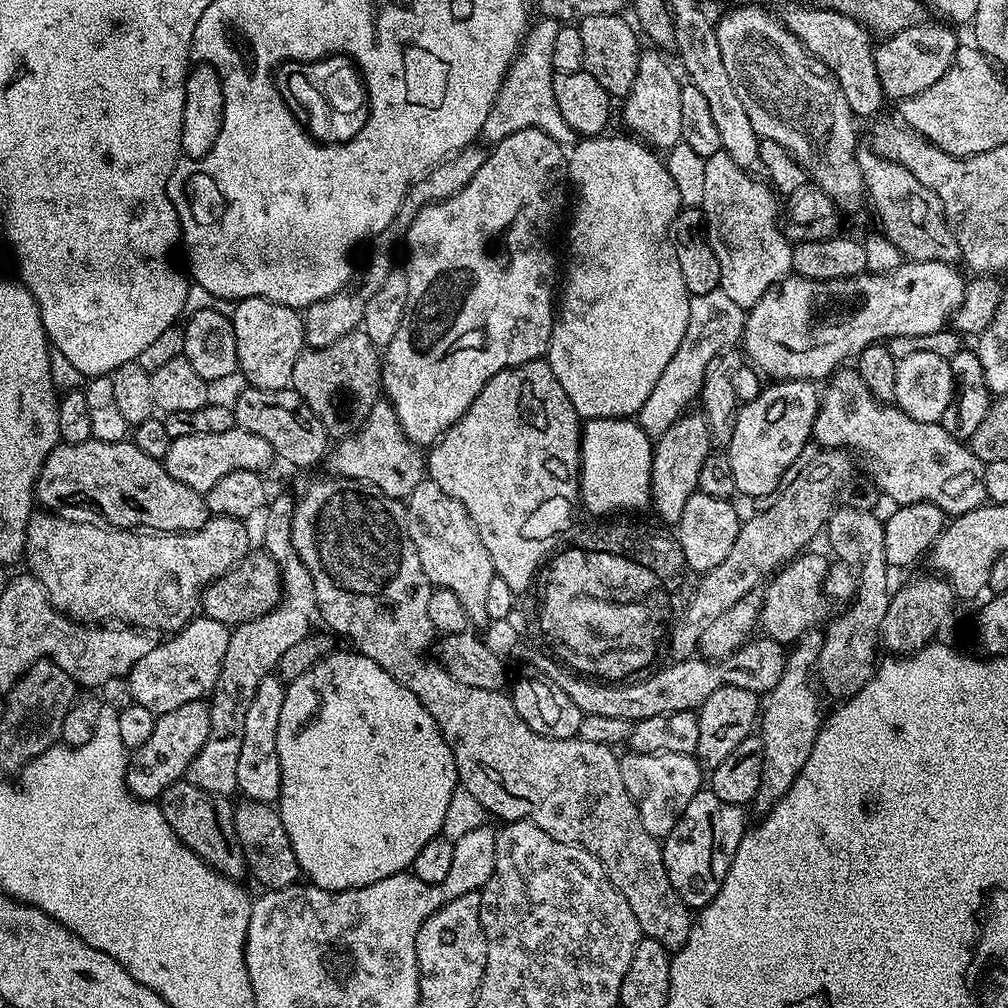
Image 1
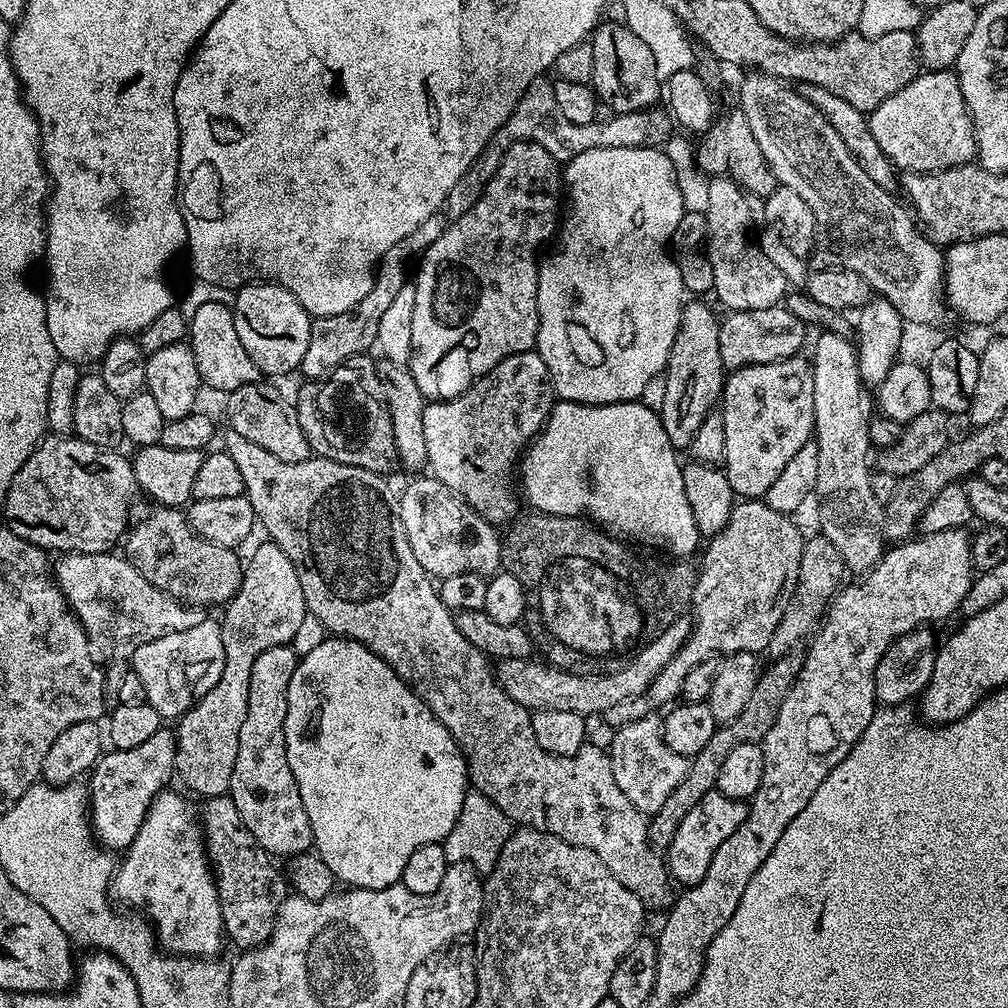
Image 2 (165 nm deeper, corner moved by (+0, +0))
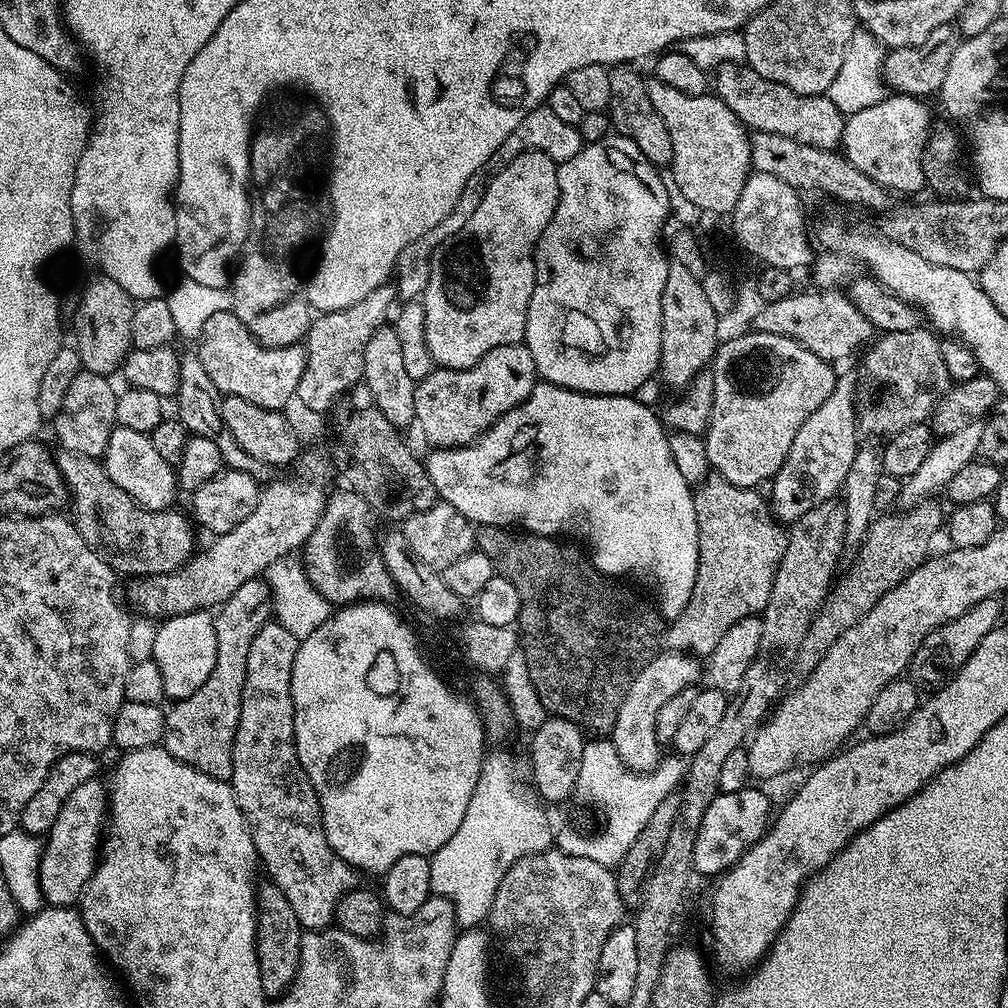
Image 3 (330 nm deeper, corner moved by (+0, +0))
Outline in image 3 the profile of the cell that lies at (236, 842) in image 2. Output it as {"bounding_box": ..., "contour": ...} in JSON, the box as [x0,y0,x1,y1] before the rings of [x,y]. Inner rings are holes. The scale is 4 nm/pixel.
{"bounding_box":[256,882,302,998],"contour":[[[264,882],[256,890],[256,953],[260,959],[262,990],[265,997],[279,998],[294,982],[300,961],[302,929],[298,914],[286,902],[286,894],[271,882]]]}

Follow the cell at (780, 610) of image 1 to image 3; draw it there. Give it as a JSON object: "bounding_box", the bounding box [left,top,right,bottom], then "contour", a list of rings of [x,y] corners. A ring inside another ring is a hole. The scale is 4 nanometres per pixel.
{"bounding_box":[662,474,788,658],"contour":[[[715,474],[709,475],[694,492],[694,518],[698,518],[698,574],[694,582],[694,594],[686,610],[677,620],[667,625],[662,637],[663,643],[672,650],[687,650],[697,657],[706,658],[718,646],[718,638],[734,626],[744,616],[763,613],[770,602],[770,590],[774,586],[774,574],[782,554],[786,554],[788,534],[783,523],[777,522],[767,499],[759,496],[756,488],[739,488],[726,478]]]}

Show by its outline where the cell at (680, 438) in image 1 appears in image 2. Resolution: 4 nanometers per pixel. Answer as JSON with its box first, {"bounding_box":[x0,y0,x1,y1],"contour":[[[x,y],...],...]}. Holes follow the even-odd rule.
{"bounding_box":[658,298,726,450],"contour":[[[692,298],[685,303],[682,319],[678,326],[678,334],[674,338],[674,346],[668,359],[668,366],[662,373],[666,377],[666,394],[662,397],[662,406],[658,410],[658,415],[666,430],[666,438],[670,438],[673,448],[677,450],[687,449],[694,434],[698,434],[698,426],[702,426],[702,418],[706,418],[709,412],[721,403],[726,379],[722,354],[718,354],[720,320],[700,300],[703,299]]]}

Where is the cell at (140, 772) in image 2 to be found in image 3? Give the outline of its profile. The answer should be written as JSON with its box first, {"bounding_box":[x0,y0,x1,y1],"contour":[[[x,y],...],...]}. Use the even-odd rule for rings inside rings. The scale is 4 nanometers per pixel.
{"bounding_box":[40,779,108,908],"contour":[[[99,779],[82,782],[82,786],[62,802],[62,810],[58,810],[54,826],[50,826],[46,833],[40,854],[40,889],[45,905],[53,908],[75,905],[94,874],[102,852],[102,833],[108,815],[108,793],[105,785],[100,783]]]}

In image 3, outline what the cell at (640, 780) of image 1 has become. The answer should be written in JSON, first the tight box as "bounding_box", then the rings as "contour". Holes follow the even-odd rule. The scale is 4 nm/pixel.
{"bounding_box":[610,650,701,772],"contour":[[[680,650],[661,651],[637,674],[630,690],[626,690],[626,698],[622,698],[619,704],[618,718],[610,733],[614,749],[626,767],[636,772],[650,772],[659,763],[662,757],[662,741],[656,737],[658,710],[665,702],[670,702],[670,698],[674,698],[678,690],[693,687],[699,676],[701,679],[701,661],[695,655],[685,654]]]}

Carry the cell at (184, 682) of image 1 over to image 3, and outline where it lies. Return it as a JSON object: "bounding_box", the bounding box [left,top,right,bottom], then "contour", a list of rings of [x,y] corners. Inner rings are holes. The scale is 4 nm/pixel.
{"bounding_box":[152,610,218,702],"contour":[[[208,610],[182,612],[179,616],[167,617],[161,624],[164,625],[156,628],[152,660],[162,673],[164,695],[172,702],[190,698],[190,694],[210,678],[210,670],[214,670],[218,658],[218,634],[213,613]]]}

